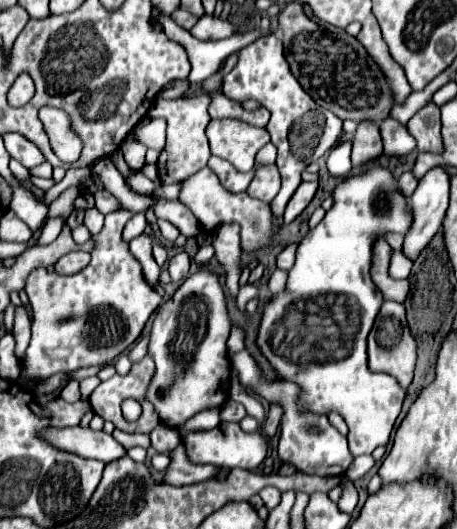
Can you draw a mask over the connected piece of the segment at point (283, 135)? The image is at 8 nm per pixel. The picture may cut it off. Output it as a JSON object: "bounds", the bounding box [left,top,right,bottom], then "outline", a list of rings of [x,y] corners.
{"bounds":[222,38,342,216],"outline":[[[260,38],[254,44],[246,46],[240,50],[238,64],[236,68],[224,78],[222,84],[224,96],[236,102],[246,102],[246,100],[256,100],[264,108],[270,110],[270,124],[268,132],[272,136],[272,144],[278,148],[278,170],[282,176],[282,188],[278,196],[272,200],[270,208],[274,216],[282,216],[288,200],[300,186],[300,174],[302,170],[316,162],[322,154],[326,154],[342,136],[342,120],[334,116],[330,110],[318,108],[316,102],[304,92],[298,80],[294,80],[290,66],[284,56],[282,40],[280,38]]]}

